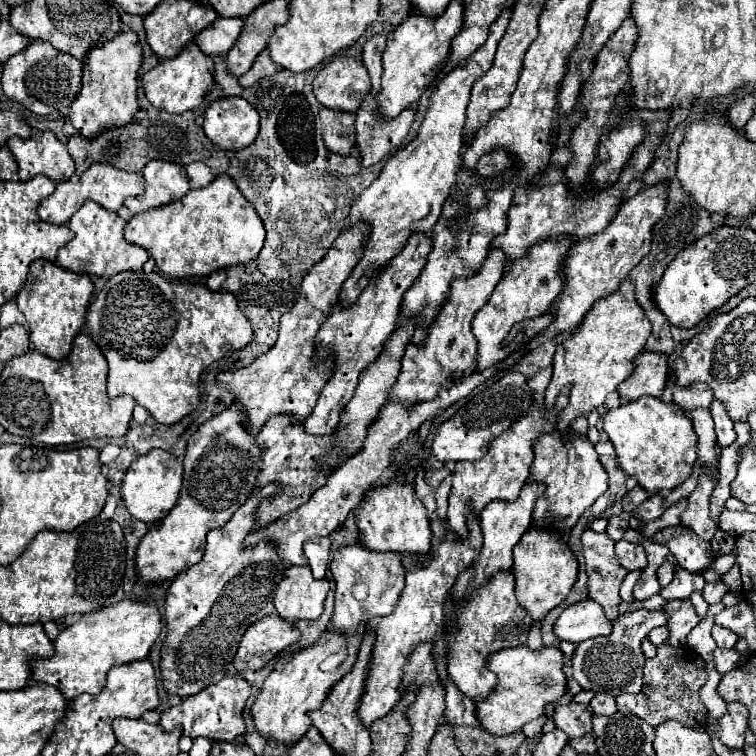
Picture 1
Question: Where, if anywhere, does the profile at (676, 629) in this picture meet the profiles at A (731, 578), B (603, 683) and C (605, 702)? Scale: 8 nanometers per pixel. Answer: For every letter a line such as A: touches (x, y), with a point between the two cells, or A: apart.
A: apart
B: touches (667, 615)
C: apart

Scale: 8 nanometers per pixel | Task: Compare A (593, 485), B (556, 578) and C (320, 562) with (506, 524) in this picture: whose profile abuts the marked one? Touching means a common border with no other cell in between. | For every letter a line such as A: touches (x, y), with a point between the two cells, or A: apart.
A: touches (537, 498)
B: touches (517, 543)
C: apart

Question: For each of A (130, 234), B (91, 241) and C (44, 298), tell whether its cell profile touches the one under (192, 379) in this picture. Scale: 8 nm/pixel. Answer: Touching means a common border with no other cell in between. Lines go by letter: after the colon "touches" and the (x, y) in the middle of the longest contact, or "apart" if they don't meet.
A: touches (168, 278)
B: touches (124, 271)
C: touches (87, 307)

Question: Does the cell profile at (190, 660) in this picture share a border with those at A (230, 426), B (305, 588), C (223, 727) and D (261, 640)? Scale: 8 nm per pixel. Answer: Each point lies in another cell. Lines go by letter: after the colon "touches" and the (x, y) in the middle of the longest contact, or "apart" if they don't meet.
A: touches (207, 534)
B: touches (276, 587)
C: touches (205, 687)
D: touches (245, 631)

